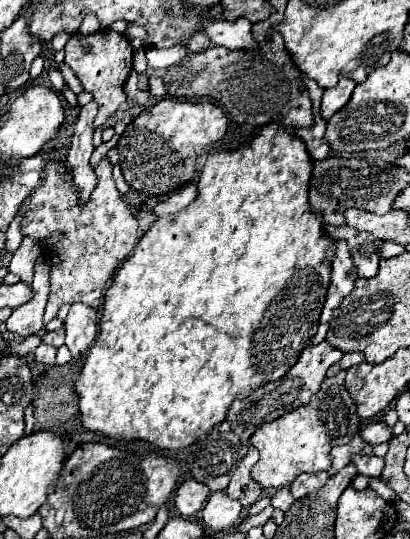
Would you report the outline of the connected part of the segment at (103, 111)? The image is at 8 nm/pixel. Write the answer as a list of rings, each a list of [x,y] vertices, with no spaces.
[[[98,31],[92,35],[80,35],[74,33],[70,41],[64,45],[64,63],[76,73],[82,87],[94,95],[94,101],[98,103],[98,115],[94,119],[94,125],[100,129],[110,123],[110,119],[116,115],[116,111],[126,101],[126,95],[122,91],[124,81],[132,69],[132,45],[128,39],[114,31]]]

